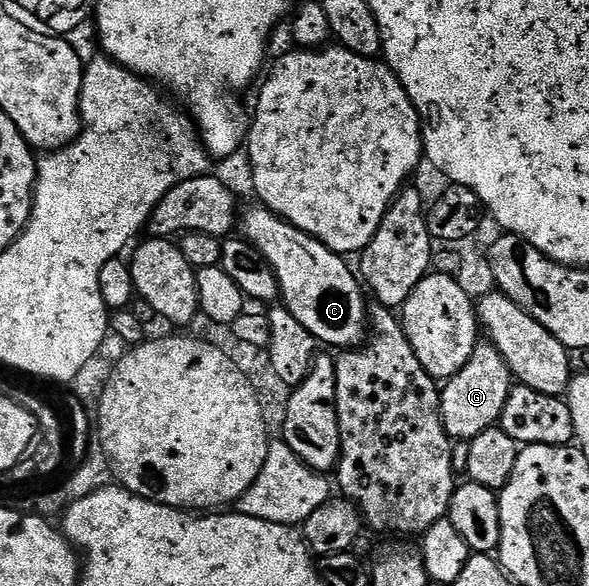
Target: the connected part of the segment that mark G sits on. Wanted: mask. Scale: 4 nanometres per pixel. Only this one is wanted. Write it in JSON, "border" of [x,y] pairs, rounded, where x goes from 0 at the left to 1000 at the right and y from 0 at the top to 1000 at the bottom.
{"border":[[[813,584],[795,623],[756,648],[749,662],[750,717],[766,751],[796,753],[822,739],[822,732],[840,727],[856,705],[856,684],[862,684],[868,659],[869,642],[852,604],[839,594],[837,585]]]}

